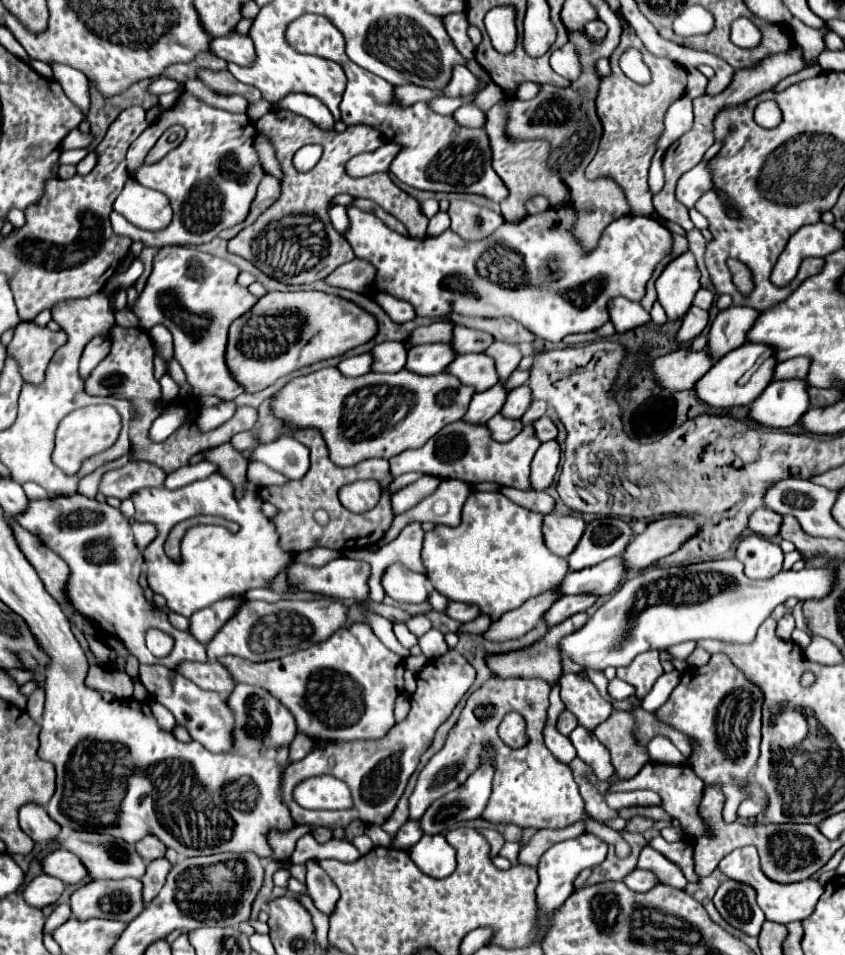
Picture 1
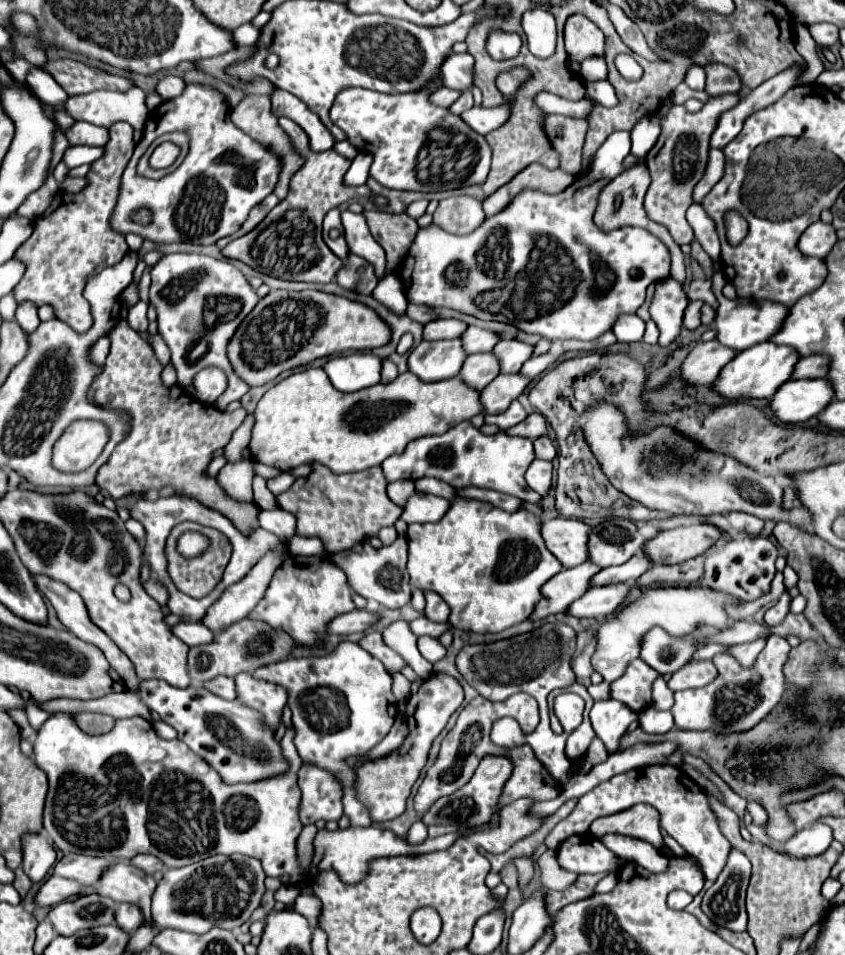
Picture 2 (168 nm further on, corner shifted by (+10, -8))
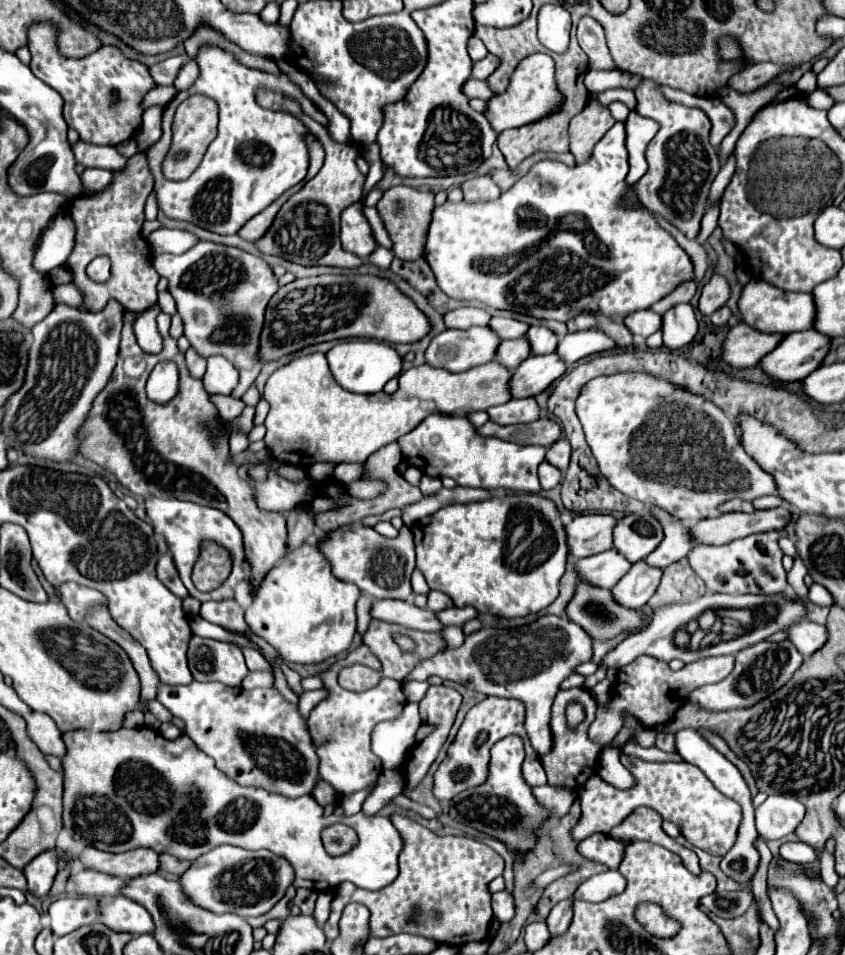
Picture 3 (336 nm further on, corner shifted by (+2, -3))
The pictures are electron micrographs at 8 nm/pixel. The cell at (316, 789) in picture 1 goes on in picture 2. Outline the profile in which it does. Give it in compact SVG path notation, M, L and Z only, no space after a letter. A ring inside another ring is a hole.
M342 641L330 655L278 661L256 669L252 677L276 683L288 691L288 707L296 731L294 745L302 761L336 771L338 779L344 783L342 805L350 827L372 825L366 807L358 803L352 789L354 767L346 767L344 759L366 755L366 751L386 737L394 723L396 699L392 695L392 677L382 661L368 655L358 643Z

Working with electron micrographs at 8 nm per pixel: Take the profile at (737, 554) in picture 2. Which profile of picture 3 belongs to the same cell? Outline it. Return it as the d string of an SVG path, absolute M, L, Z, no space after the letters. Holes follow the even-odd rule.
M752 534L722 546L696 544L688 554L690 568L714 592L724 594L776 594L786 590L786 572L782 568L782 550L774 538L776 534Z

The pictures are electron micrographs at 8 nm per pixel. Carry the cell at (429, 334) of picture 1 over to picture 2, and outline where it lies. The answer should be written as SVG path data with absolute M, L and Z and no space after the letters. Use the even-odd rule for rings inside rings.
M436 319L424 325L422 339L424 341L440 341L440 339L454 339L460 337L466 329L466 323L456 319Z

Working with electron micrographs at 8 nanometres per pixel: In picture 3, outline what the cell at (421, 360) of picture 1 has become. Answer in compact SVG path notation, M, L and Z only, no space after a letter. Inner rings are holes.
M472 326L468 330L444 330L434 336L426 362L450 372L466 372L490 362L498 350L500 336L490 326Z

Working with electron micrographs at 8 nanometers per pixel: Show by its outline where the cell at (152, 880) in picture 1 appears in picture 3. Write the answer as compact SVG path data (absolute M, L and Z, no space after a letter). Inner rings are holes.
M118 896L112 902L98 904L100 922L114 932L130 932L134 936L152 934L154 922L150 914L126 896Z

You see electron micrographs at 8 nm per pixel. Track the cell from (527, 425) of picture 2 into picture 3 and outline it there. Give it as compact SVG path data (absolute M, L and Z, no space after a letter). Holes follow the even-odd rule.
M536 420L524 426L496 426L494 422L486 422L476 428L482 436L494 436L514 444L532 444L532 446L552 446L560 438L560 426L554 420Z

